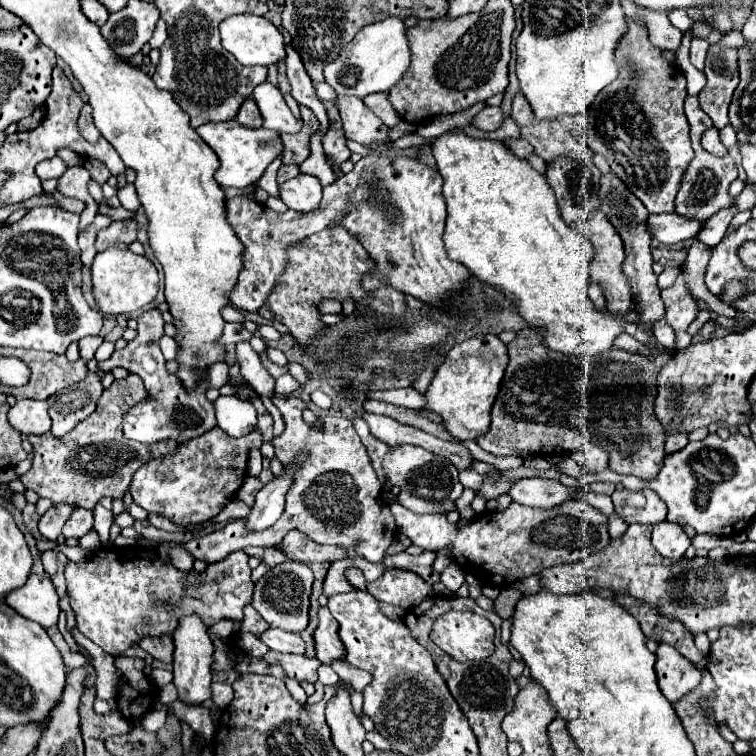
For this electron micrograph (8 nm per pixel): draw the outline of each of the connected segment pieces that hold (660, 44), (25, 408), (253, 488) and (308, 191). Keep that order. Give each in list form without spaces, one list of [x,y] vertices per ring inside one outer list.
[[[642,10],[640,16],[646,22],[650,42],[656,48],[664,48],[664,50],[678,50],[680,48],[682,32],[676,26],[670,24],[670,20],[668,20],[668,16],[664,12]]]
[[[18,400],[8,412],[8,420],[12,428],[26,436],[46,434],[52,424],[48,416],[48,404],[40,400]]]
[[[248,476],[248,478],[244,480],[244,484],[240,486],[240,490],[238,490],[238,498],[240,498],[242,502],[246,502],[248,506],[252,506],[252,504],[254,504],[254,496],[258,494],[260,488],[262,488],[262,484],[260,484],[256,478]]]
[[[298,174],[286,184],[280,184],[280,198],[296,212],[312,212],[320,206],[322,184],[312,174]]]

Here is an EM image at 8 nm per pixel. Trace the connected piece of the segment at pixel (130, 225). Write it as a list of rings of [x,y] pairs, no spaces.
[[[122,220],[122,222],[114,222],[108,228],[100,230],[96,236],[96,252],[102,252],[110,246],[116,248],[128,248],[130,242],[136,240],[136,220]]]

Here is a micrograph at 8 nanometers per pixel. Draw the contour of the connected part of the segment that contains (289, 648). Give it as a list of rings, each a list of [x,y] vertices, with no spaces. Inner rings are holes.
[[[268,628],[258,638],[276,652],[290,652],[290,654],[304,654],[304,642],[300,640],[298,634],[288,634],[278,628]]]

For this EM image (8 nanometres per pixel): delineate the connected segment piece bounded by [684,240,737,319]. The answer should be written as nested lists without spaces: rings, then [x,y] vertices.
[[[698,240],[692,242],[692,248],[688,251],[688,258],[684,264],[684,280],[686,280],[686,288],[690,292],[692,298],[704,300],[710,310],[718,315],[723,315],[730,319],[737,318],[737,311],[730,306],[726,306],[717,296],[714,296],[706,284],[704,284],[704,274],[706,274],[706,266],[710,260],[712,248],[706,244],[700,244]]]

